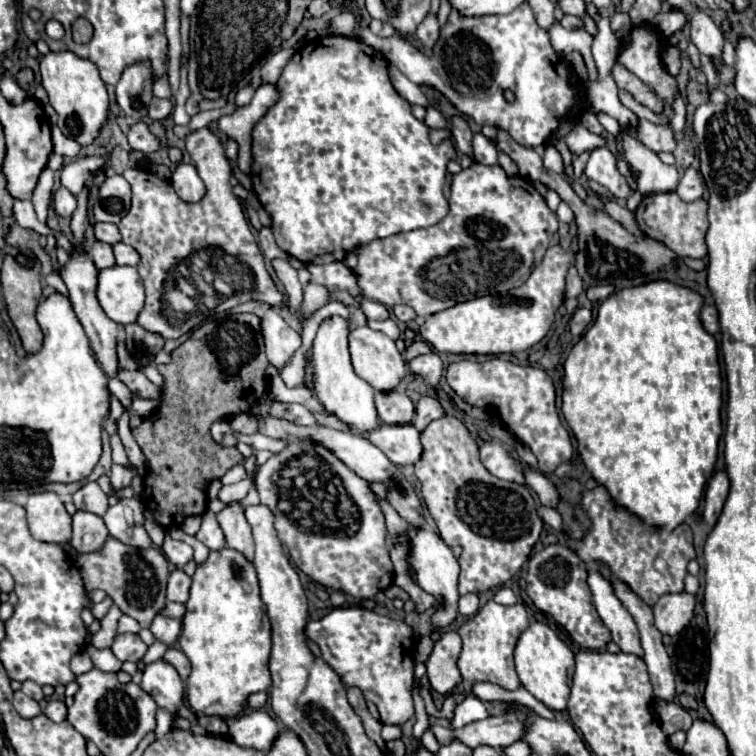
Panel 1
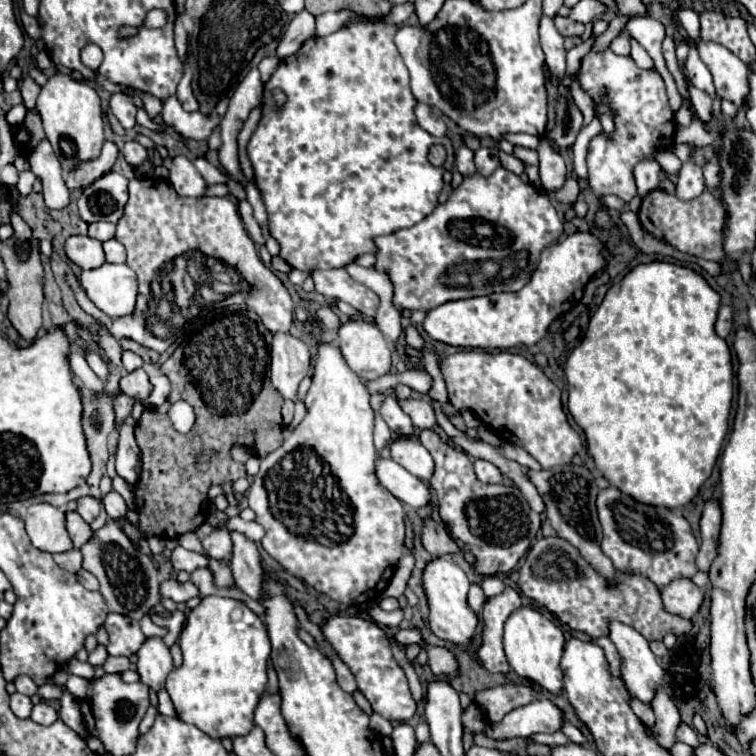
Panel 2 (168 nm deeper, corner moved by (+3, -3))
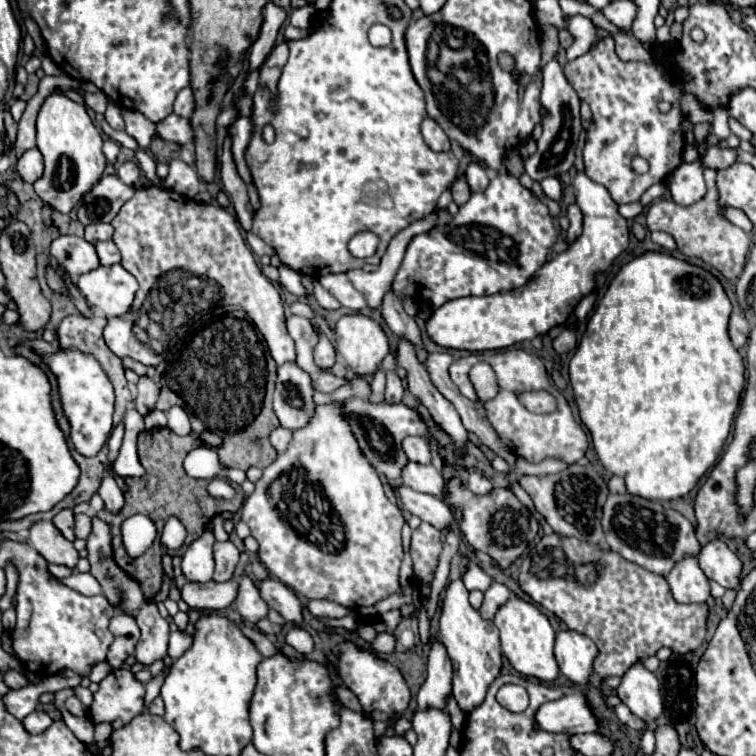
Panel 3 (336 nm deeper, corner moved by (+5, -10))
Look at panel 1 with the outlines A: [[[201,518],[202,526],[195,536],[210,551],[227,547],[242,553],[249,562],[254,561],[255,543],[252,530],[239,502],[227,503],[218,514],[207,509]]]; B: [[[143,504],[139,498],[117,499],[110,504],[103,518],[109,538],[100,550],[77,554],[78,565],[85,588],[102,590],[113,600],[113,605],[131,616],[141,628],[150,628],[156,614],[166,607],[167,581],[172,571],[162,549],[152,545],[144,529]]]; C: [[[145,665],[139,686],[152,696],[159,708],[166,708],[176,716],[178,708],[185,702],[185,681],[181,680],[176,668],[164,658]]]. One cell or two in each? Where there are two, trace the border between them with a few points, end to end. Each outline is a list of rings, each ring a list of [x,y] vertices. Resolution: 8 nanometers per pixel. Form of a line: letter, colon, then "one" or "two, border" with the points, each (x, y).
A: two, border (216, 514), (215, 519), (223, 533), (227, 546)
B: two, border (109, 536), (112, 535), (125, 543), (138, 547), (148, 547), (151, 545)
C: one

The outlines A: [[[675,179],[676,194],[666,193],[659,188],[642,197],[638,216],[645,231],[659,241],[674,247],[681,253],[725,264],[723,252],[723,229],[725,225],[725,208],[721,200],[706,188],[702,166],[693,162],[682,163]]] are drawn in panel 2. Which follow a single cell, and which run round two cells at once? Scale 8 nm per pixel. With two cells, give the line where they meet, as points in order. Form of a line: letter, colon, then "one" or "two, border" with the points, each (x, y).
A: two, border (706, 189), (689, 200), (678, 198), (676, 194)

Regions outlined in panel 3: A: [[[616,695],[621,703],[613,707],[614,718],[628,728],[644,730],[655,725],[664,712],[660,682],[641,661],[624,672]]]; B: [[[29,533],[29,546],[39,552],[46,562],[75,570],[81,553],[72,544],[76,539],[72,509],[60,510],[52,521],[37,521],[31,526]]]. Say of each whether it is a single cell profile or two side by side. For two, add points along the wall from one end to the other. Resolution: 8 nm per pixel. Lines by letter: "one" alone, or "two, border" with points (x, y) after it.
A: two, border (621, 703), (623, 702), (648, 726)
B: two, border (52, 520), (58, 531), (71, 542)

